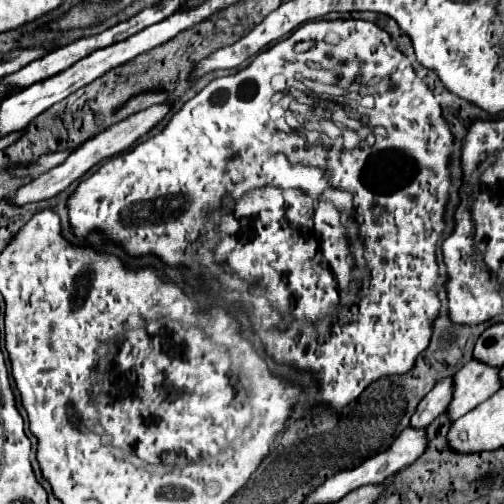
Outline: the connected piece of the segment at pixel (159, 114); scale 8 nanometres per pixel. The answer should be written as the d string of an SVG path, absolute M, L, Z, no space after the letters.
M163 102L163 104L149 106L149 108L145 108L145 110L137 112L137 114L133 114L133 116L129 116L127 120L117 122L115 126L103 130L103 132L97 134L95 138L91 138L91 140L87 140L85 144L81 144L75 152L71 152L71 154L67 156L67 160L65 160L63 164L51 168L51 170L45 172L43 176L35 176L29 184L21 186L21 188L19 188L13 196L9 196L7 200L9 200L13 206L25 206L25 204L31 204L31 202L41 202L41 200L49 200L49 198L57 196L59 192L63 192L65 188L69 188L75 180L79 180L91 166L103 162L103 160L107 160L107 158L111 158L111 156L115 156L115 154L119 154L119 152L123 152L123 150L127 150L133 142L137 142L137 140L139 140L141 136L145 136L153 126L157 126L157 124L169 114L169 110L171 110L171 102Z

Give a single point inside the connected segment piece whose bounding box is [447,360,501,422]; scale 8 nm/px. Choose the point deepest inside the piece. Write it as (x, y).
(474, 383)

